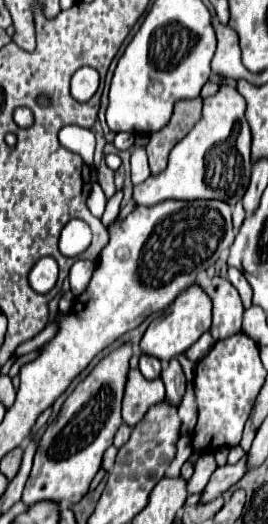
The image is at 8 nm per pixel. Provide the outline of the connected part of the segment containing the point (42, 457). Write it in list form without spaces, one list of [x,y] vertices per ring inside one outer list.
[[[123,343],[121,347],[113,349],[67,397],[57,419],[47,427],[43,439],[37,445],[33,471],[23,491],[23,503],[35,505],[37,501],[67,501],[73,505],[87,495],[93,477],[101,469],[103,453],[113,445],[113,437],[123,425],[121,401],[129,375],[131,355],[131,343]]]

